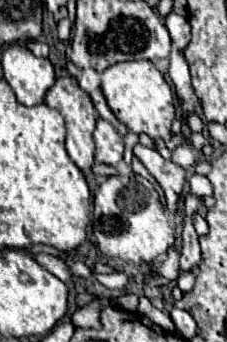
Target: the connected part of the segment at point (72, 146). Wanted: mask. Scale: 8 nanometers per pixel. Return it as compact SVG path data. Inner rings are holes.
M59 77L55 85L45 93L45 103L53 109L57 109L65 123L67 123L67 153L69 157L77 163L79 169L87 169L93 165L93 153L95 153L95 143L93 143L93 129L95 129L95 107L89 99L89 95L79 87L79 83L73 77Z

